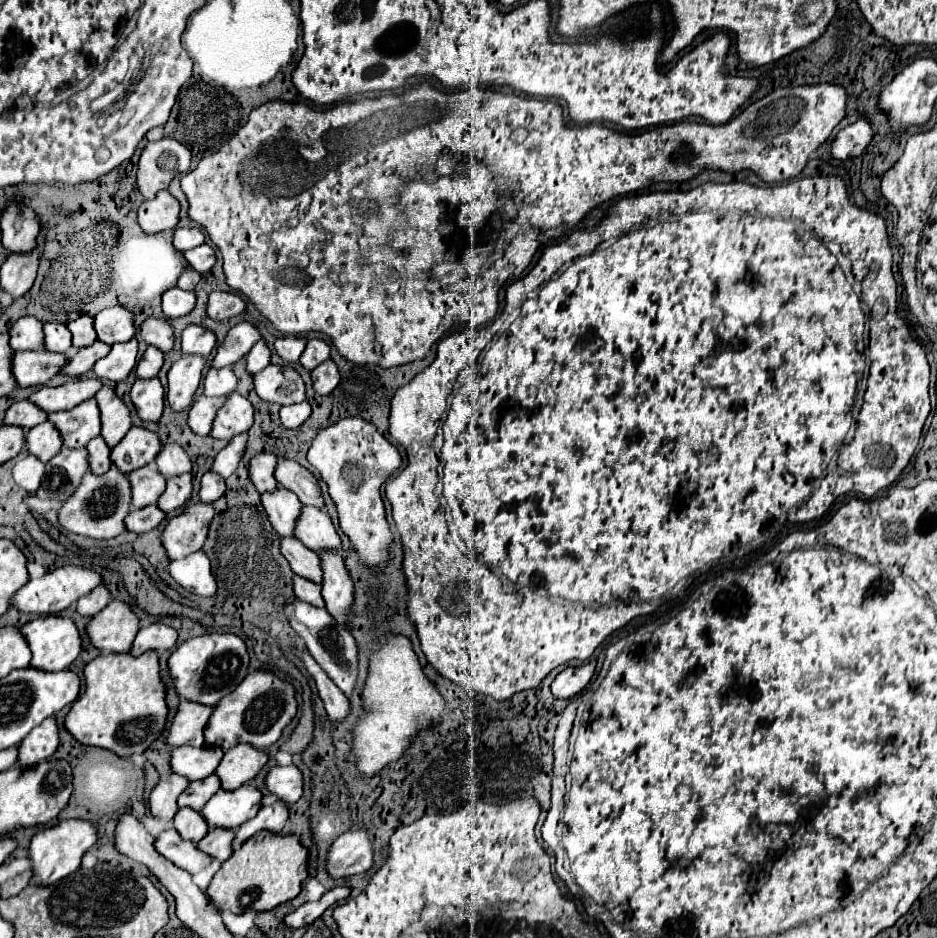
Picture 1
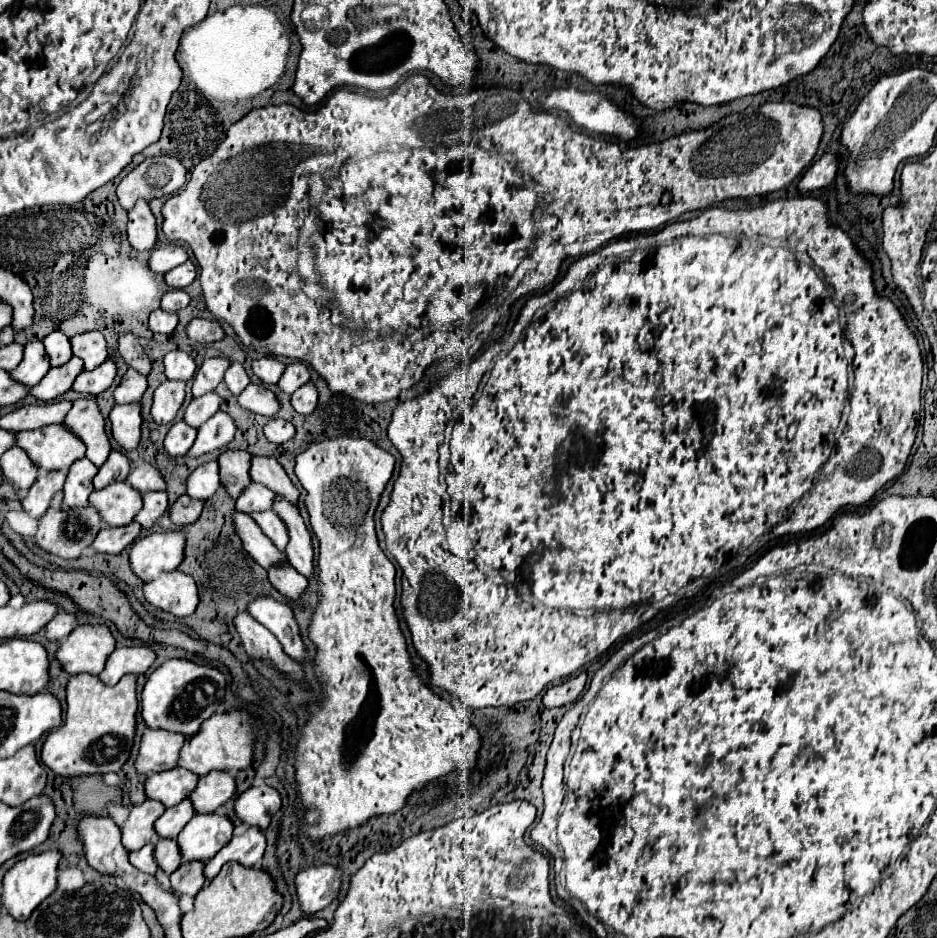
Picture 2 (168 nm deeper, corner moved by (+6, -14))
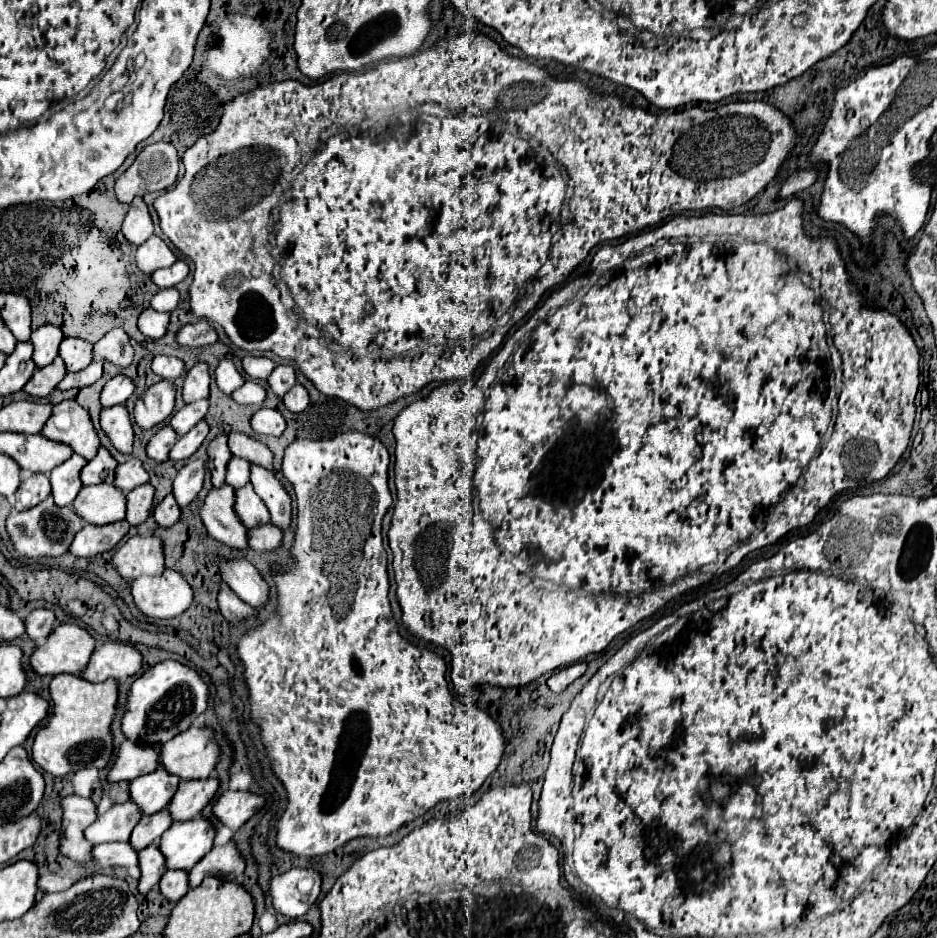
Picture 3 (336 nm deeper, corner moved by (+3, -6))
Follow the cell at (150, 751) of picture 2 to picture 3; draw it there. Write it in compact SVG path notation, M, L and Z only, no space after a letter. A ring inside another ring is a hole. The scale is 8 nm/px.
M122 742L118 758L106 774L108 782L130 782L142 774L150 774L158 768L158 746L142 746L138 742Z

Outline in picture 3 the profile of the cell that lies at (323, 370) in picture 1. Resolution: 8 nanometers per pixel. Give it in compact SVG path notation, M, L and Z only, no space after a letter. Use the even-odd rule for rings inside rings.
M296 384L294 388L290 388L290 392L286 392L286 394L282 396L282 402L284 402L284 406L286 406L290 412L298 414L298 412L302 412L302 410L310 404L310 398L308 398L306 388L304 388L302 384Z

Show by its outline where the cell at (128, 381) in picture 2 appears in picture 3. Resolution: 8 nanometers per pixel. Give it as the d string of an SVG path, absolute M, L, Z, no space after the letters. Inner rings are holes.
M114 376L112 380L108 380L104 384L102 394L100 394L100 404L102 404L102 408L124 404L132 392L134 392L134 384L130 378Z

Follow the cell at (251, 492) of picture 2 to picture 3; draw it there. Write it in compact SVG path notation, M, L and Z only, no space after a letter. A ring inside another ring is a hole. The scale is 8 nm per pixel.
M232 456L230 464L226 466L226 484L234 488L242 488L250 482L250 462Z

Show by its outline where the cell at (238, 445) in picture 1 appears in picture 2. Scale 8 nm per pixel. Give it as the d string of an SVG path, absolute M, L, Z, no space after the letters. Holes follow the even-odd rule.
M207 462L203 466L199 466L187 480L187 494L191 498L201 498L201 500L207 500L211 498L217 488L221 486L221 480L219 480L219 464L217 462Z

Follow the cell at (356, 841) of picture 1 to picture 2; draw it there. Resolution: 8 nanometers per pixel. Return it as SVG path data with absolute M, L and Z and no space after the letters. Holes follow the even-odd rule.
M313 864L295 876L297 898L305 914L329 906L339 896L343 880L343 868L333 864Z

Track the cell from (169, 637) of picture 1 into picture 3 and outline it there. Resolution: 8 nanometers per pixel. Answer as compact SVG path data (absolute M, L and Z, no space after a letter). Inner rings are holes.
M106 642L92 652L90 664L78 674L88 682L104 682L108 678L124 680L140 670L140 652L124 642Z

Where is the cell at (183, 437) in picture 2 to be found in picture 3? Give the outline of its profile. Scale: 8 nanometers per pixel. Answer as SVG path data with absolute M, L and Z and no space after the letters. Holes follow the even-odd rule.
M168 426L160 428L152 438L150 442L146 444L146 454L148 458L156 460L156 462L166 462L168 460L168 452L172 448L172 444L176 442L176 432Z

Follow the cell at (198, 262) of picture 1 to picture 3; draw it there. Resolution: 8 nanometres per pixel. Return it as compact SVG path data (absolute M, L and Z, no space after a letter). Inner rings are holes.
M176 260L172 266L162 268L162 270L156 270L152 274L152 282L158 288L172 288L178 282L182 282L186 278L186 274L188 274L188 264L184 260Z

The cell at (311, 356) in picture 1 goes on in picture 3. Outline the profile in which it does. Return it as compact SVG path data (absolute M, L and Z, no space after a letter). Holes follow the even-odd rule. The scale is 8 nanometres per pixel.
M280 364L280 366L276 366L274 372L272 372L270 378L268 378L268 386L270 386L270 390L272 390L278 398L282 398L294 384L296 384L296 372L294 372L294 368L292 368L290 364Z

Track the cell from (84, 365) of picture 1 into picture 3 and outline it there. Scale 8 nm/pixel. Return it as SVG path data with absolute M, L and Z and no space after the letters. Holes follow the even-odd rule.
M56 358L50 366L46 368L36 368L36 372L32 374L32 378L24 384L24 392L30 396L50 396L54 386L58 384L58 380L62 380L66 374L64 362L60 358Z

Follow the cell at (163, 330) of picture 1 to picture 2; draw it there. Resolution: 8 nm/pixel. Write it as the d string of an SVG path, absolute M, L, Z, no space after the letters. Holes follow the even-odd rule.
M125 334L119 338L119 352L125 358L127 366L139 370L141 374L149 374L153 364L151 358L145 354L143 346L139 344L139 338L135 334Z

